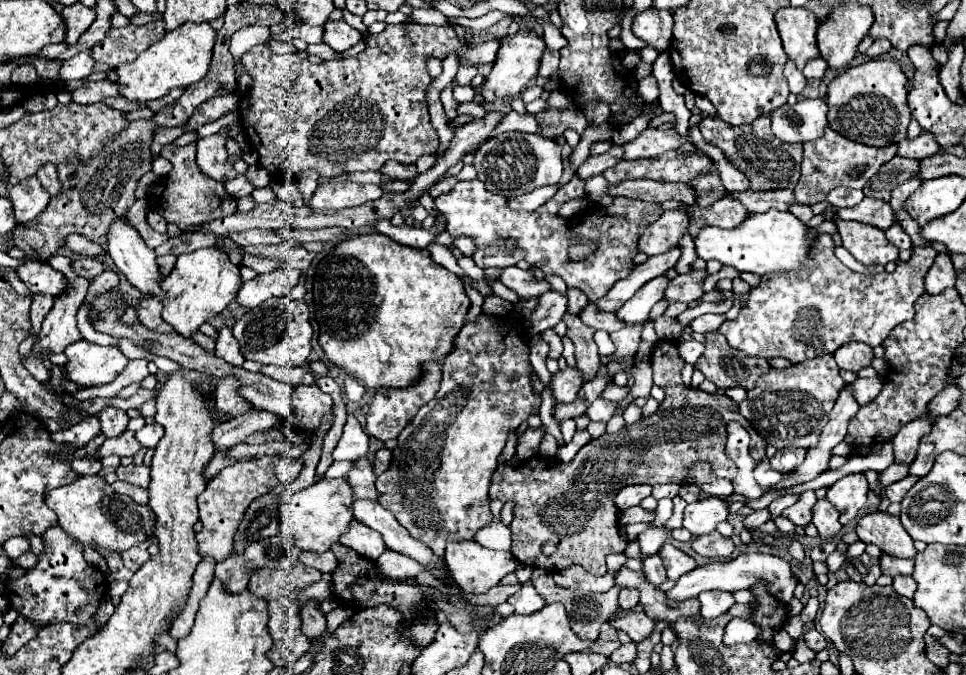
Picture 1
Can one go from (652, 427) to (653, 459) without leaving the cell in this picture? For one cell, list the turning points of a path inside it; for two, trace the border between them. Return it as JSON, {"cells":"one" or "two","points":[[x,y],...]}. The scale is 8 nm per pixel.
{"cells":"one","points":[[657,443]]}

